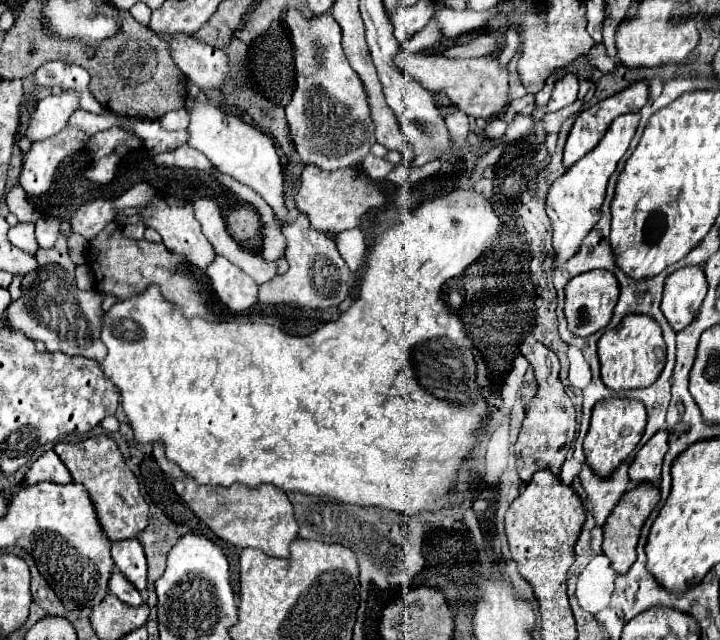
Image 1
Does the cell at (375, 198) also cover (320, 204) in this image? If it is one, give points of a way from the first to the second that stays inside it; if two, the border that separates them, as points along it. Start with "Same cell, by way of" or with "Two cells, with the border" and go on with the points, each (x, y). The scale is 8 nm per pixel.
Same cell, by way of (323, 202)

